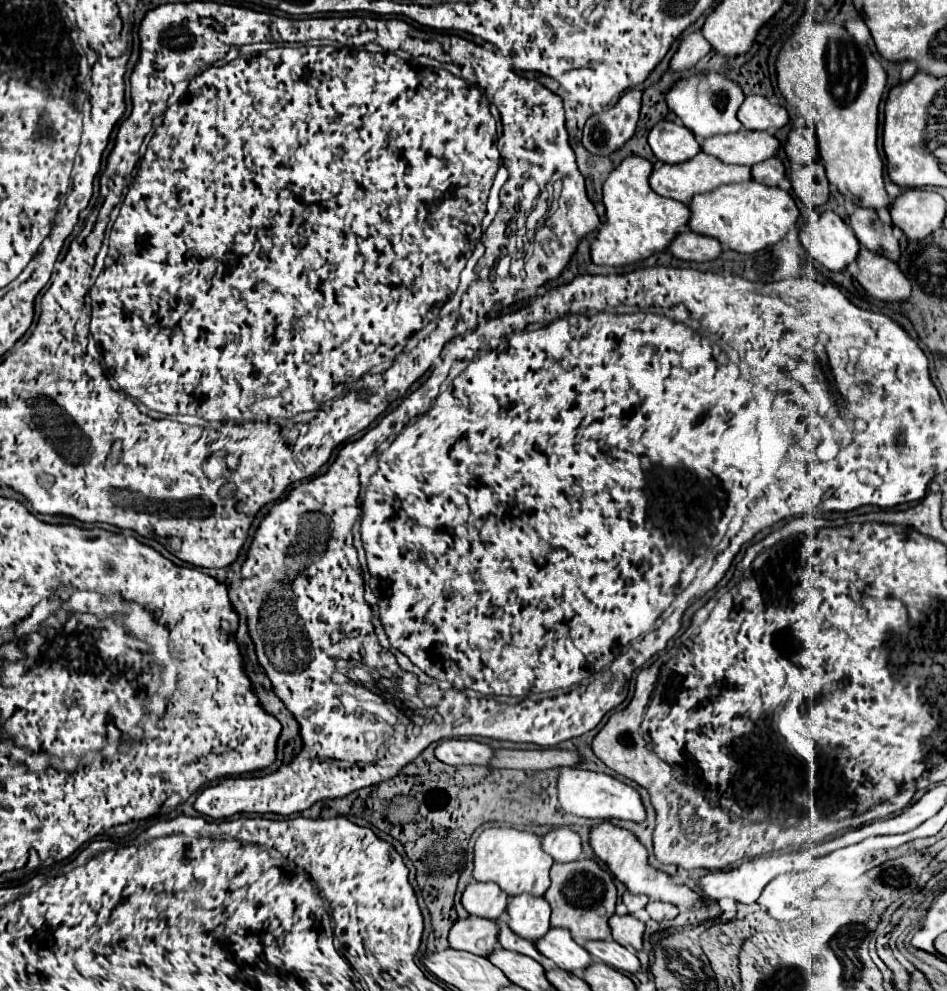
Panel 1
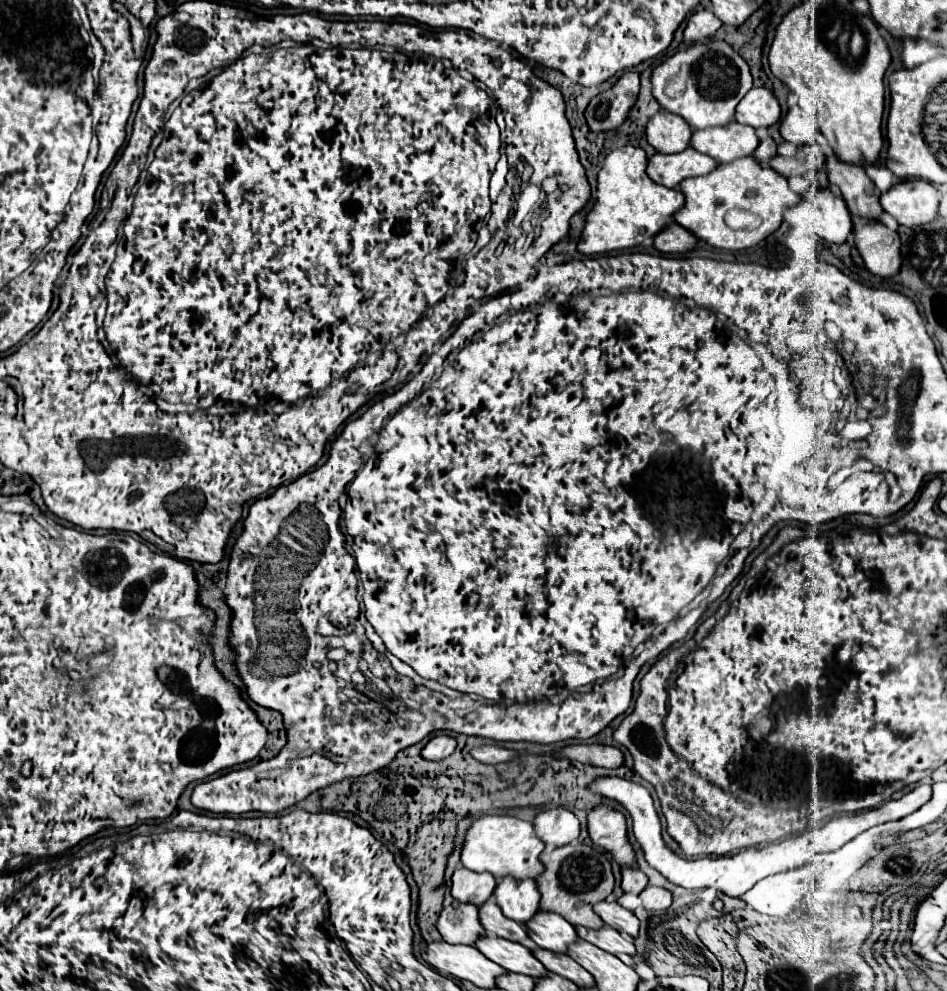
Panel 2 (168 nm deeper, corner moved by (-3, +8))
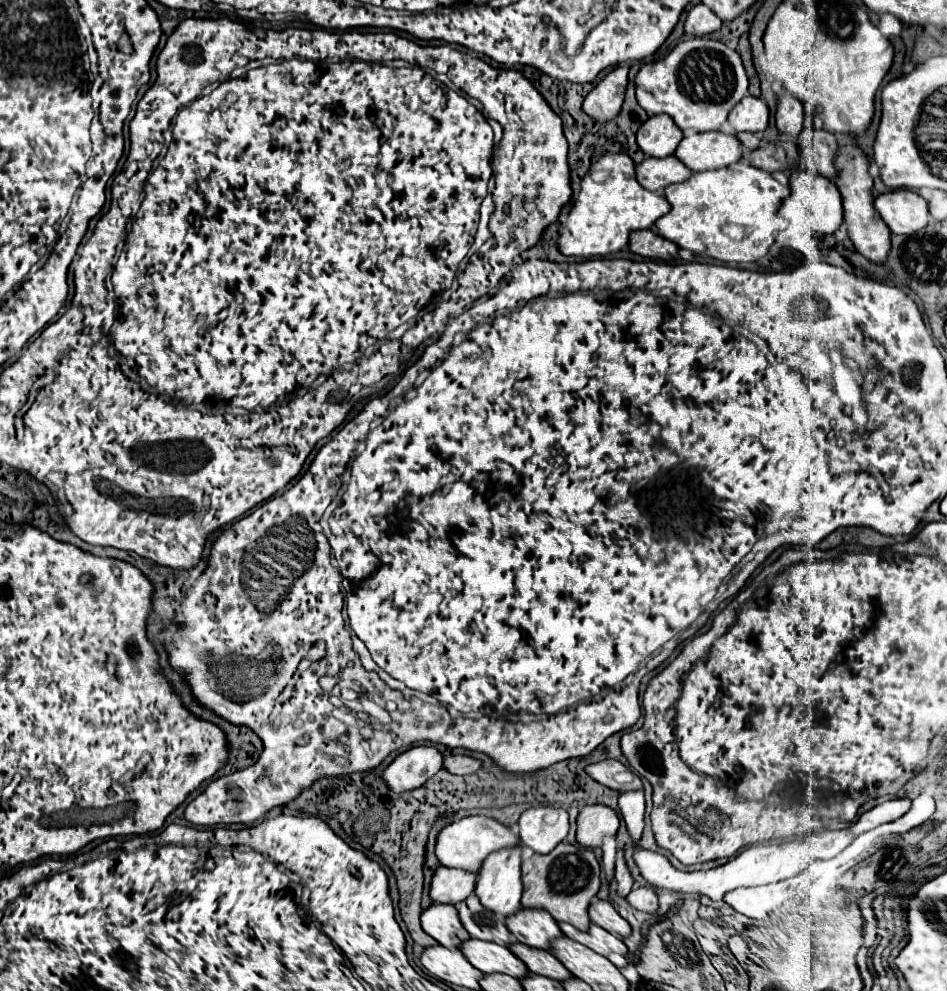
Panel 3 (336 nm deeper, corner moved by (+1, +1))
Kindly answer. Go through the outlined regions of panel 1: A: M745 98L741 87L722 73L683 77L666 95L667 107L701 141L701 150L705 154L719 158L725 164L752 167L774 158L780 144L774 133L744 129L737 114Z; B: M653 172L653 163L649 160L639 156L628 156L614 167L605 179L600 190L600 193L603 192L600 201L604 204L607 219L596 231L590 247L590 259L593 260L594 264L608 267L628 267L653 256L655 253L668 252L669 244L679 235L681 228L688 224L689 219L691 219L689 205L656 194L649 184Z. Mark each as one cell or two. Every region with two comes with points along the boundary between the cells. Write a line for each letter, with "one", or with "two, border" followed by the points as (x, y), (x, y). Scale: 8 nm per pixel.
A: two, border (743, 129), (712, 135), (701, 142)
B: one

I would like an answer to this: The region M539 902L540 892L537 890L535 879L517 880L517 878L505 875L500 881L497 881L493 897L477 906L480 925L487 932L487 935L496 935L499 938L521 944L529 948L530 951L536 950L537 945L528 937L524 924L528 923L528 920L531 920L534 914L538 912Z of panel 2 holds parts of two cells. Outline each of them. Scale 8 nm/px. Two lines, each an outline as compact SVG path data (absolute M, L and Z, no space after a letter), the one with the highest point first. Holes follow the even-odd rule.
M505 875L497 881L493 897L504 916L520 924L528 923L539 910L540 892L535 879L517 880Z
M491 897L478 907L480 925L487 932L487 935L496 935L499 938L510 940L536 950L537 945L528 937L524 924L507 918L502 913L502 909L496 904L495 898Z

